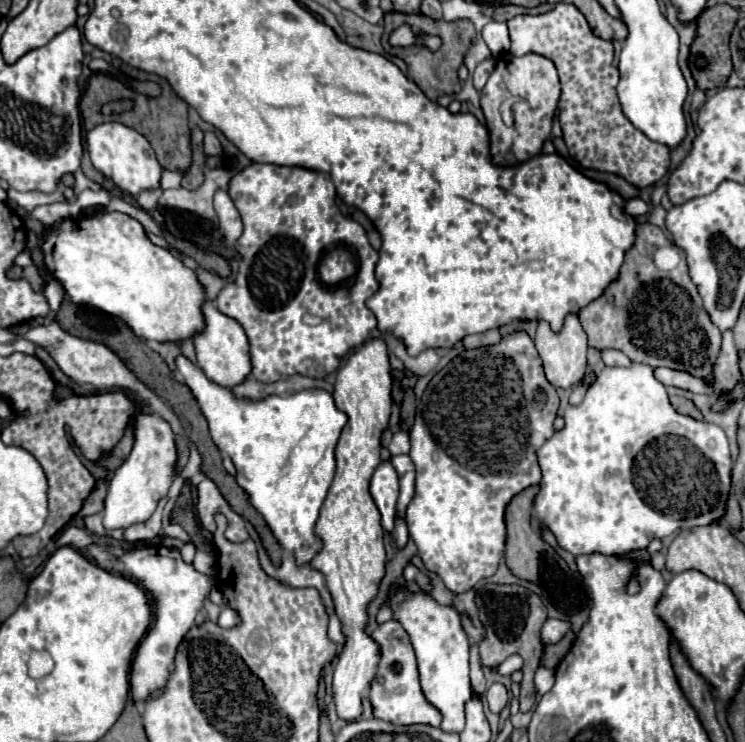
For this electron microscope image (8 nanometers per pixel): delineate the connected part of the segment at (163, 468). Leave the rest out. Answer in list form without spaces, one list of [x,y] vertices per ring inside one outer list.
[[[138,414],[134,448],[128,460],[110,478],[102,516],[104,528],[126,530],[134,524],[146,522],[154,514],[158,502],[168,494],[168,488],[174,480],[174,466],[176,466],[176,446],[170,426],[154,414]]]

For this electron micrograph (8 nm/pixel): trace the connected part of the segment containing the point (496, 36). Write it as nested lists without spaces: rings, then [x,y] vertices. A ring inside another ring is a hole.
[[[490,21],[482,29],[481,36],[494,58],[500,58],[502,54],[506,54],[510,50],[510,38],[508,38],[506,22]]]

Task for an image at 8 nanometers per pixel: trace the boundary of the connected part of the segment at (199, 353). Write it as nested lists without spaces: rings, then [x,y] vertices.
[[[206,300],[202,304],[202,316],[204,328],[192,338],[196,348],[196,362],[210,380],[216,380],[216,384],[228,384],[228,388],[232,388],[232,384],[240,384],[240,380],[244,380],[244,376],[248,376],[252,370],[250,348],[244,328],[234,318],[222,314],[212,300]]]

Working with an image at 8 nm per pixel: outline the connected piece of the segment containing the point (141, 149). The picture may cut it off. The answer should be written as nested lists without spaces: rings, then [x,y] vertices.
[[[118,122],[100,124],[88,132],[86,148],[94,168],[102,172],[106,178],[110,178],[116,184],[116,188],[120,188],[122,192],[128,192],[132,198],[136,198],[144,190],[160,188],[162,166],[158,164],[150,142],[136,130]]]

